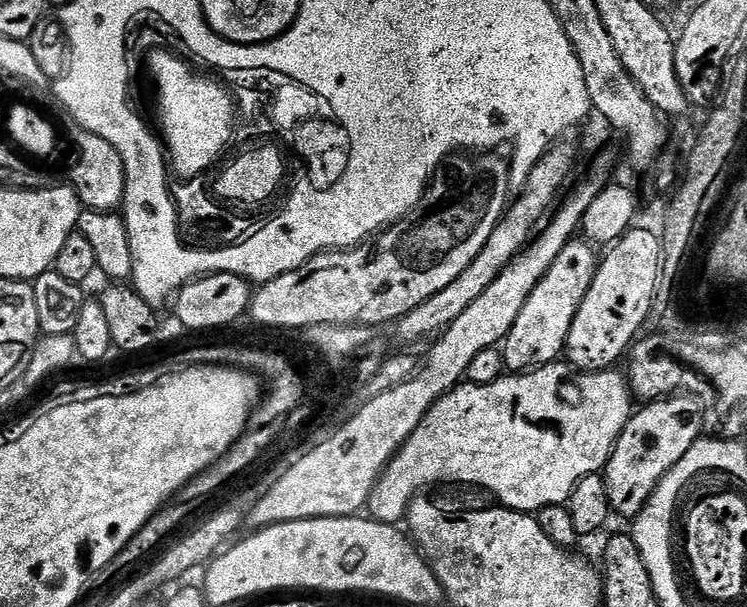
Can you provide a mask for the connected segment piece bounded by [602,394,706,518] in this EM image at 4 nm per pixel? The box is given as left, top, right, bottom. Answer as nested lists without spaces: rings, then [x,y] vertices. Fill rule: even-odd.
[[[677,394],[666,396],[662,400],[653,400],[645,403],[641,410],[633,411],[631,418],[626,422],[622,434],[616,439],[610,458],[604,463],[602,475],[606,484],[606,494],[613,513],[618,517],[628,516],[634,518],[648,503],[649,497],[654,495],[661,487],[664,475],[694,446],[694,442],[701,439],[706,428],[706,421],[702,405],[695,396]]]

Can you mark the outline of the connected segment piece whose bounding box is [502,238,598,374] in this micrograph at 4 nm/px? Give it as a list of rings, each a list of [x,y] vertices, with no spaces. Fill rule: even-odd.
[[[573,238],[569,244],[554,258],[554,262],[538,286],[526,298],[526,306],[518,314],[514,326],[502,341],[504,367],[509,373],[523,374],[533,368],[541,368],[547,364],[555,364],[561,359],[568,343],[570,326],[578,306],[582,306],[582,298],[586,298],[586,290],[590,290],[590,282],[594,282],[594,274],[598,267],[597,249],[583,238]]]

